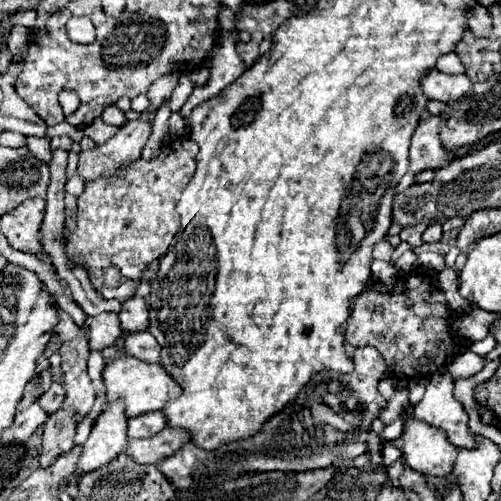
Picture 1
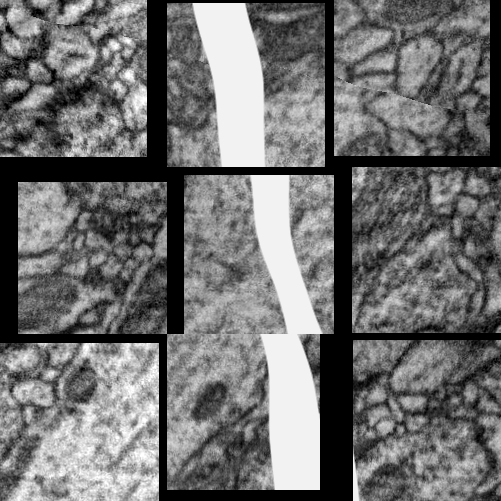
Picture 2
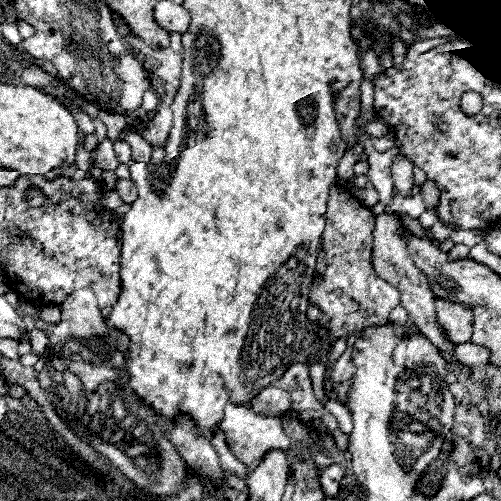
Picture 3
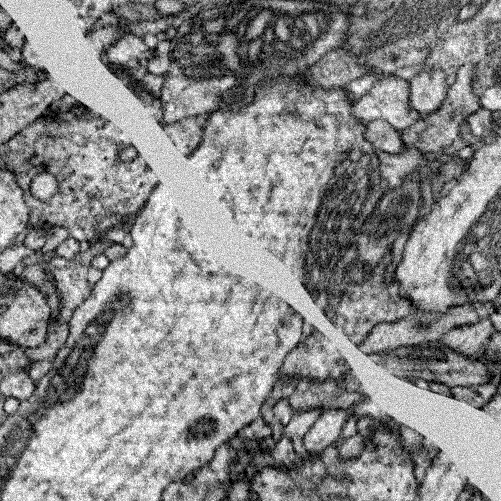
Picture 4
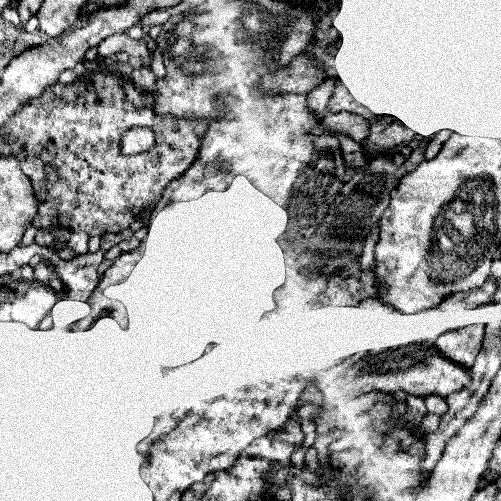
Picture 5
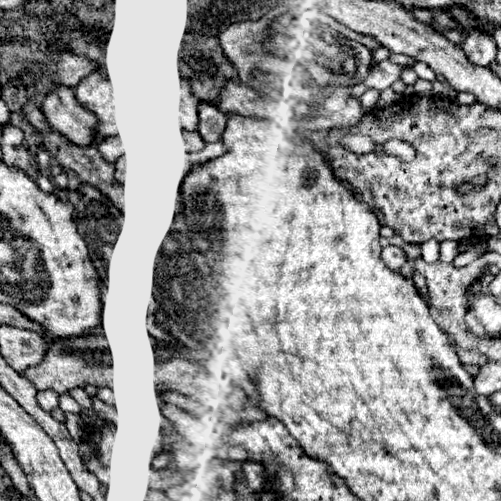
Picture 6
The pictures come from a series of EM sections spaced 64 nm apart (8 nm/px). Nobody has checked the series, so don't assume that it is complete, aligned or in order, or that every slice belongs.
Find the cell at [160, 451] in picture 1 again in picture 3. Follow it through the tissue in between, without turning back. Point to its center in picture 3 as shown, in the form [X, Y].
[199, 452]

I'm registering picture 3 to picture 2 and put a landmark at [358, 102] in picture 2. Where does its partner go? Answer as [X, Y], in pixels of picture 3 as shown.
[211, 412]

